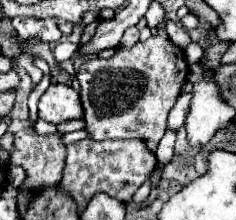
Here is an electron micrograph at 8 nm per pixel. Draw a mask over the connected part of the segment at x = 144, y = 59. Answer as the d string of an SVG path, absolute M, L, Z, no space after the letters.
M160 24L146 42L122 48L108 60L84 62L76 78L80 80L84 122L92 140L142 138L154 152L166 132L168 112L188 80L188 64L184 52L170 40L166 24Z

